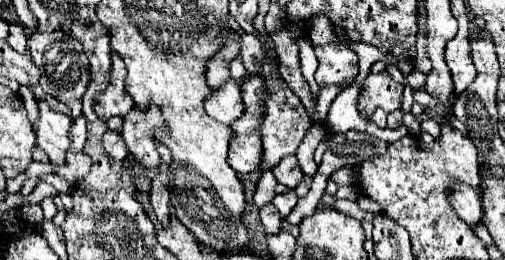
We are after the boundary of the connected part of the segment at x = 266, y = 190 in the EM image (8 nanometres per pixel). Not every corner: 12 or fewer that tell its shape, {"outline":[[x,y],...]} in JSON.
{"outline":[[272,169],[264,171],[254,193],[258,207],[270,203],[278,193],[288,193],[276,183]]}

